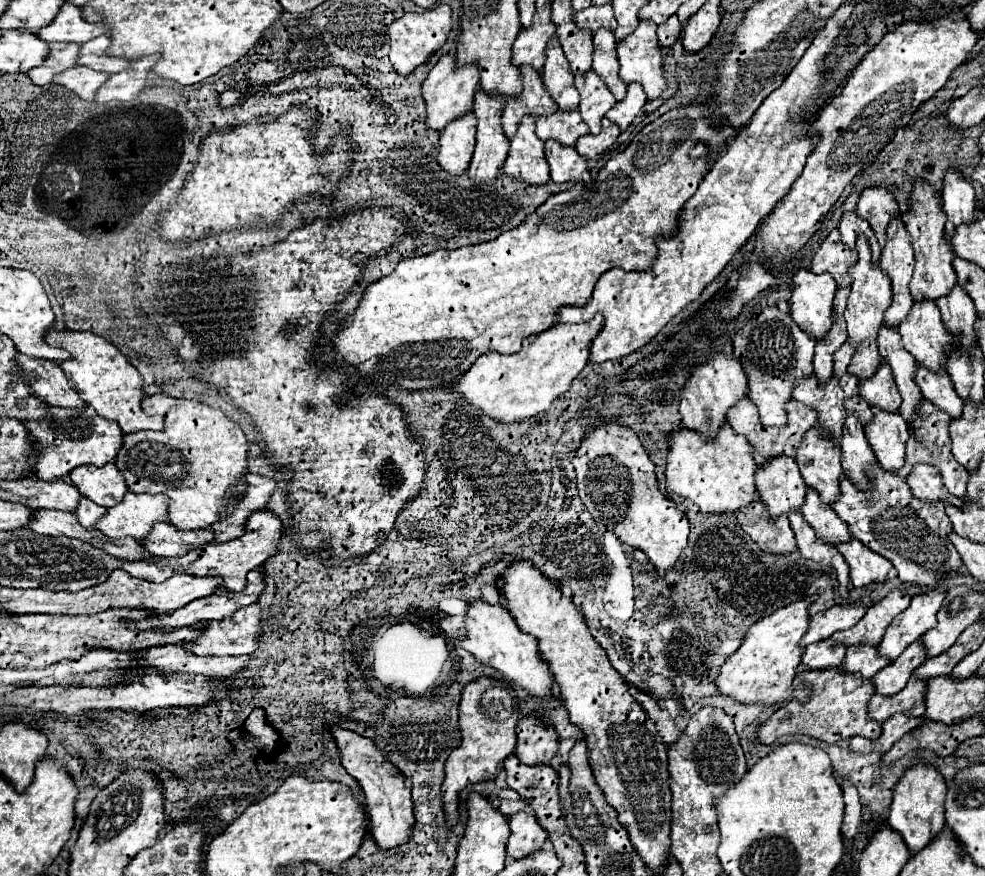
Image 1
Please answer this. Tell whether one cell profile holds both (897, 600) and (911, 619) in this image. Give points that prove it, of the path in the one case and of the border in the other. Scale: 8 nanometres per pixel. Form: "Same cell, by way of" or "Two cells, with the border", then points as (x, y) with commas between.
Two cells, with the border (877, 647), (892, 620), (898, 614), (905, 612), (907, 607), (910, 607), (913, 597)

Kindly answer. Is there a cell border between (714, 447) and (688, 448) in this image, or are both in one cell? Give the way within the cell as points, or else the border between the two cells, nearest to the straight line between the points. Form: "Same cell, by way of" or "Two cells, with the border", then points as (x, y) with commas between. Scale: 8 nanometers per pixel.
Same cell, by way of (699, 453)

